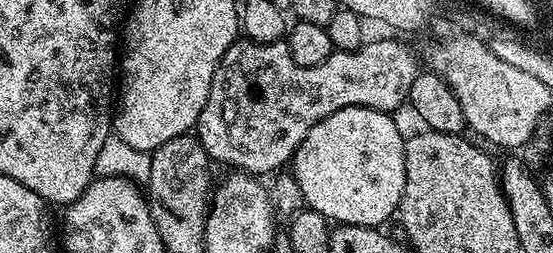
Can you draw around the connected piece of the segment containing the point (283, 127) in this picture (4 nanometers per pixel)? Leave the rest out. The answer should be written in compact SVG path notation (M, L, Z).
M394 38L367 41L357 50L335 49L324 64L304 68L292 60L285 40L236 40L224 52L208 100L198 117L196 137L207 156L238 172L270 174L294 157L296 148L320 120L349 106L393 112L408 102L412 80L420 72L418 58Z

